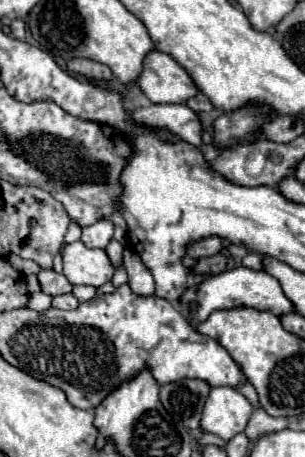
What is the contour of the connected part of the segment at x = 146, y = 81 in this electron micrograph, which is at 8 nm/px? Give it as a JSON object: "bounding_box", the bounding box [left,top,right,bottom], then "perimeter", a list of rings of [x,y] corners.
{"bounding_box":[138,51,200,103],"perimeter":[[[152,51],[146,57],[138,87],[152,103],[186,103],[200,91],[188,71],[160,51]]]}

